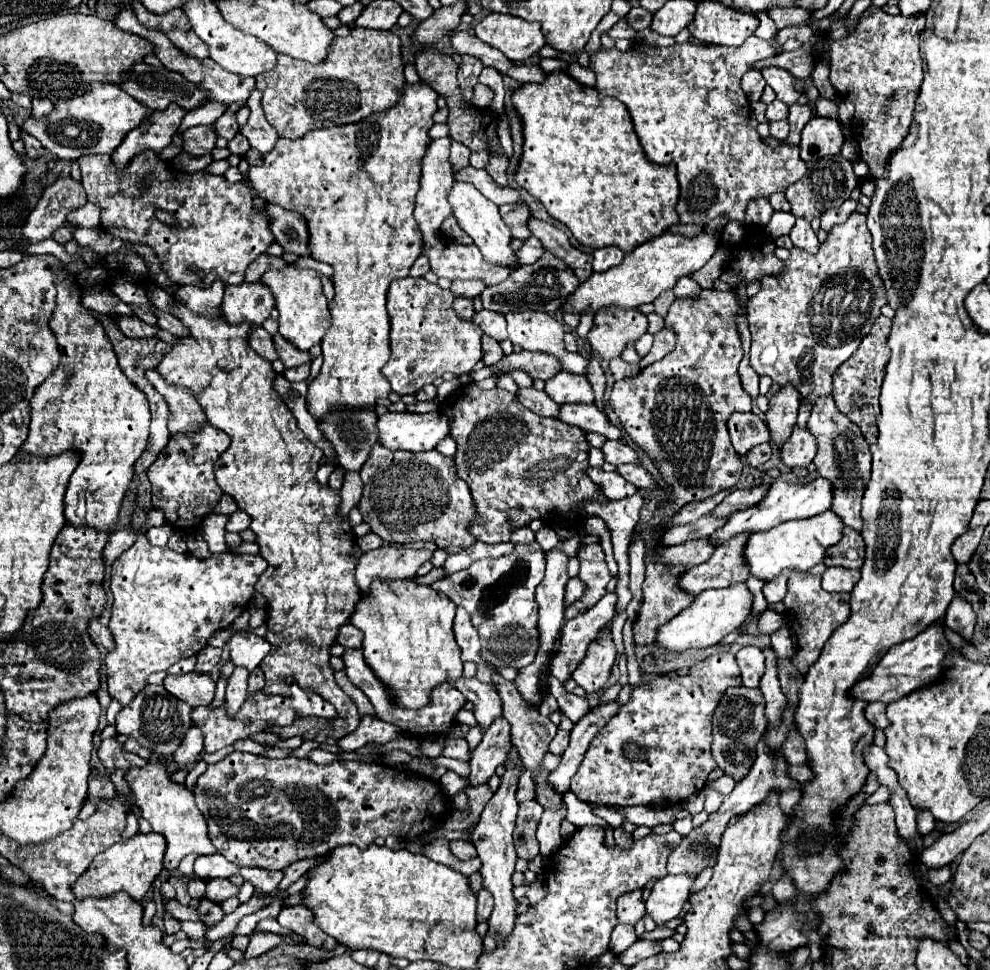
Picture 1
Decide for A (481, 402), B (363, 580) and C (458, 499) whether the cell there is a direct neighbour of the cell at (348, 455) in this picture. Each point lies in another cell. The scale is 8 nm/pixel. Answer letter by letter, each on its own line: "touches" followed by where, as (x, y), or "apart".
A: apart
B: apart
C: touches (368, 456)

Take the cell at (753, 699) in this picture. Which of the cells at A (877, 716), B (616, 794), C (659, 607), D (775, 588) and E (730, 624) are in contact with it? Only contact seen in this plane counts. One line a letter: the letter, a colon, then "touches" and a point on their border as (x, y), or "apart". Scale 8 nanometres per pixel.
A: apart
B: touches (712, 722)
C: apart
D: apart
E: apart

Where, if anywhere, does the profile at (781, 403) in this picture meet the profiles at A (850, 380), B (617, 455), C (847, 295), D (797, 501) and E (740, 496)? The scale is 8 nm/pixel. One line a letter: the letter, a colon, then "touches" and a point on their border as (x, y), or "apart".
A: apart
B: apart
C: touches (795, 388)
D: apart
E: apart

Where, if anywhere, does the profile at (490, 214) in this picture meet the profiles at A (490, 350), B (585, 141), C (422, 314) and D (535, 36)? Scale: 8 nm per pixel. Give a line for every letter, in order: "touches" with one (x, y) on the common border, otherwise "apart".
A: apart
B: apart
C: apart
D: apart

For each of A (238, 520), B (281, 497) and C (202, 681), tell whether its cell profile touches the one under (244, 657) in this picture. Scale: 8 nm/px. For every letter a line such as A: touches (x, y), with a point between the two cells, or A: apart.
A: apart
B: touches (270, 650)
C: apart

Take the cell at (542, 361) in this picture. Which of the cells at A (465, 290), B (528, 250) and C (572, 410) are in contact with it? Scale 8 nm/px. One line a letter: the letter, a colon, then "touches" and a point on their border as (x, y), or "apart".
A: apart
B: apart
C: apart

